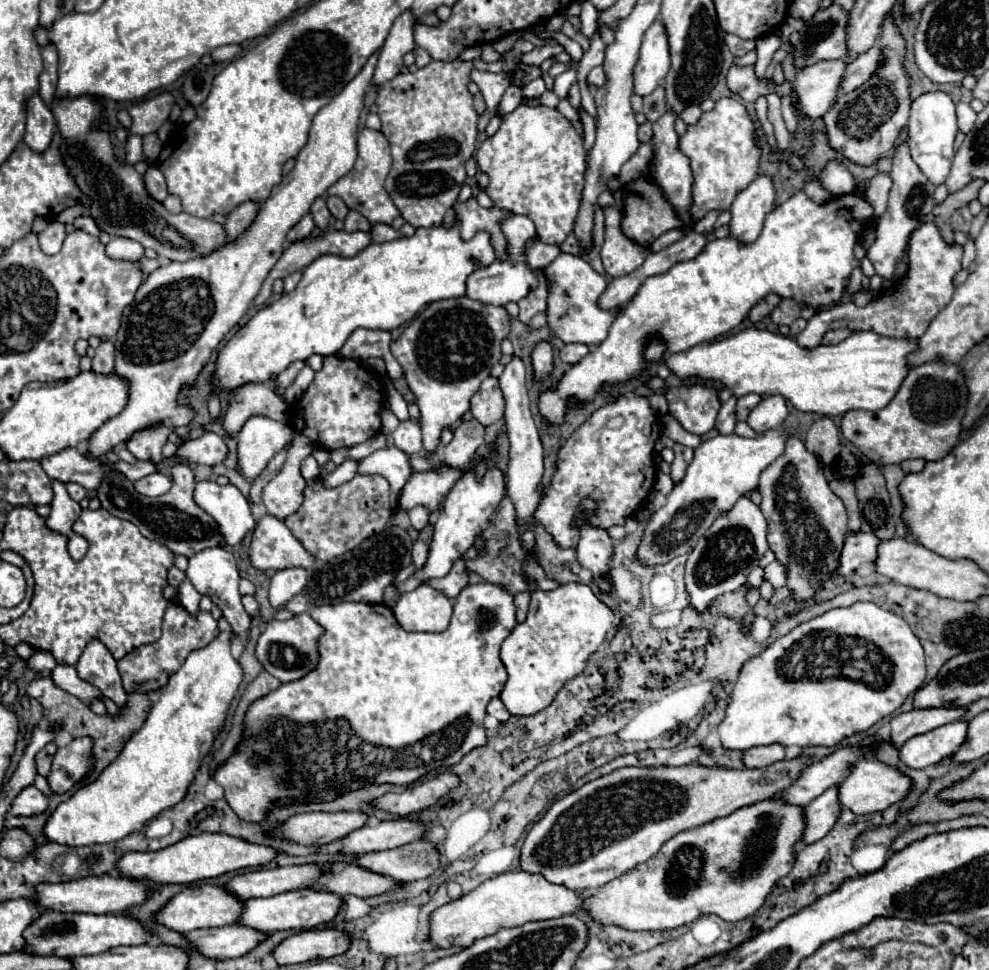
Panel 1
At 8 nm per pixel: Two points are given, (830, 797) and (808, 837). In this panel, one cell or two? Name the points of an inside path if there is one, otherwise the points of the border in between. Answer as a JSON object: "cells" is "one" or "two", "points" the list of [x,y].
{"cells":"one","points":[[824,819]]}

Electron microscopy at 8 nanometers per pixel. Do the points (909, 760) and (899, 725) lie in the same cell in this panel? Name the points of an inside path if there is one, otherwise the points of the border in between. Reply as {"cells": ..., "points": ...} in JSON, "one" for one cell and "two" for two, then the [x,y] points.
{"cells":"two","points":[[900,748],[911,737],[915,737],[915,735],[927,734],[937,727],[962,720]]}

